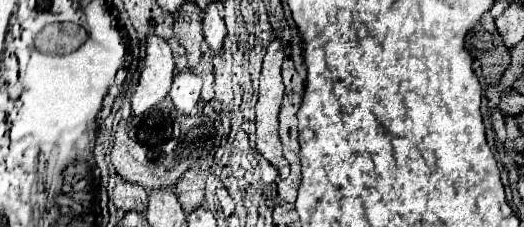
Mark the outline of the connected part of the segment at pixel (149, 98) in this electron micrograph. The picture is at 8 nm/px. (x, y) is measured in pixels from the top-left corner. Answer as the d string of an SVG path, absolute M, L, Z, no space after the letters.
M149 36L143 72L131 96L133 116L145 114L153 106L157 106L161 100L165 100L171 88L173 68L175 64L173 64L169 44L159 36Z

